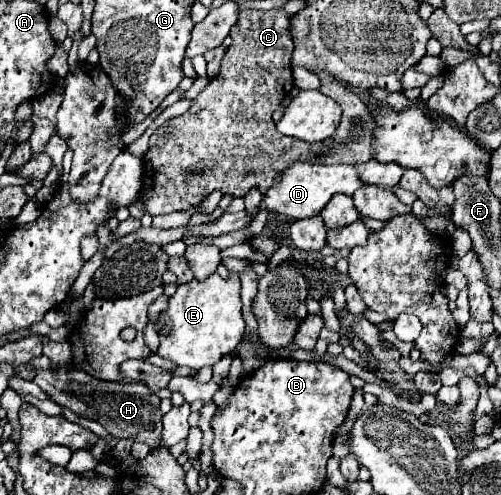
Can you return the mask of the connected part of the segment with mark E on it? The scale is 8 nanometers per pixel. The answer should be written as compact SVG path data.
M218 274L208 276L204 282L192 280L188 284L180 284L176 294L168 298L168 308L160 314L158 326L164 330L166 326L172 326L166 334L160 332L160 346L158 346L158 356L170 360L176 366L188 366L192 370L200 370L204 366L214 366L224 354L230 354L236 350L242 334L244 334L244 318L242 318L242 302L240 302L240 278L230 276L230 278L220 278Z

